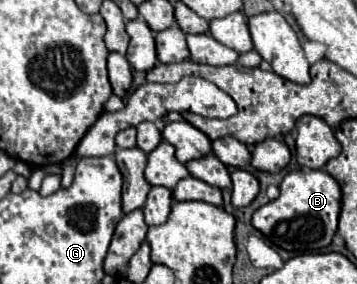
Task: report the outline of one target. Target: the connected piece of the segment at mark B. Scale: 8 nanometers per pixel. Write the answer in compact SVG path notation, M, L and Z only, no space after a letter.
M299 169L283 177L281 195L253 213L253 227L259 229L273 245L293 253L315 253L331 243L337 233L341 213L341 187L321 169Z

